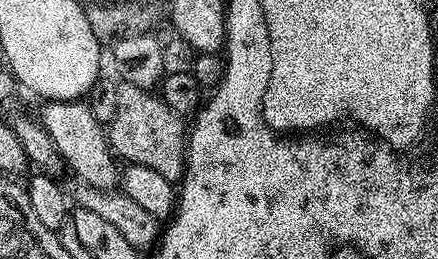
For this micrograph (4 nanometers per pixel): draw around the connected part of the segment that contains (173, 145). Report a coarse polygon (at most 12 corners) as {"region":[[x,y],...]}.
{"region":[[117,85],[117,159],[186,174],[186,122],[163,97]]}

